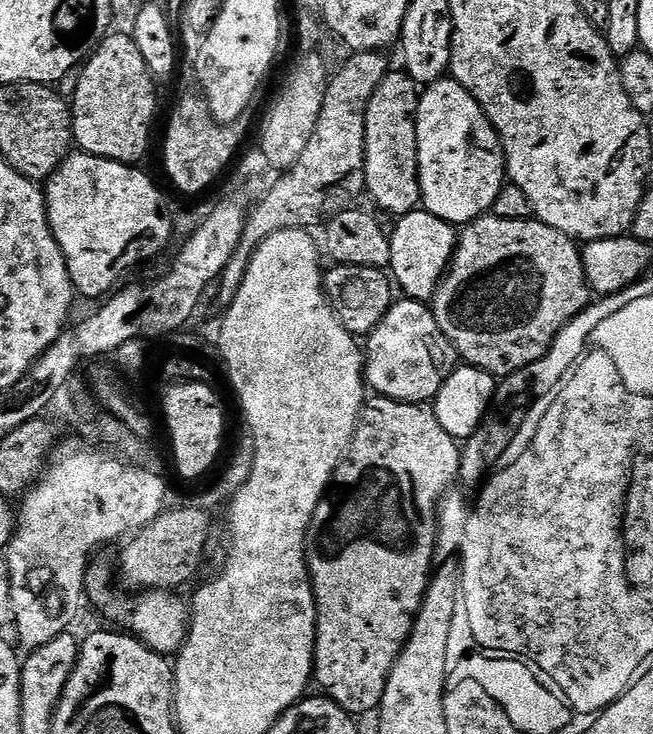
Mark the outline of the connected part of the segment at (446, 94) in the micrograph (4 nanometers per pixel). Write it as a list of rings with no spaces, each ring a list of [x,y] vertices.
[[[441,78],[423,89],[416,125],[423,211],[434,214],[453,226],[471,224],[480,216],[491,213],[494,202],[506,183],[506,165],[500,136],[488,121],[488,115],[481,110],[480,103],[456,80]]]

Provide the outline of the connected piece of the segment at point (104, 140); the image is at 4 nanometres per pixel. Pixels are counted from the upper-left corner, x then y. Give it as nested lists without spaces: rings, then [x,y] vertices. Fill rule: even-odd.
[[[113,31],[101,40],[104,41],[97,46],[88,65],[86,60],[79,69],[77,92],[70,99],[72,138],[75,147],[89,156],[136,166],[147,154],[148,139],[152,136],[157,81],[131,35]]]

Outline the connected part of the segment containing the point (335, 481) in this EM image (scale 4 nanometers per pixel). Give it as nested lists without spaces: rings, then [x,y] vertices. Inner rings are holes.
[[[376,396],[369,399],[364,407],[360,410],[360,421],[356,423],[356,429],[352,435],[352,440],[348,444],[348,449],[344,452],[344,457],[340,459],[340,465],[337,466],[335,472],[332,474],[331,485],[324,497],[320,501],[319,506],[314,510],[312,521],[308,527],[308,539],[304,541],[304,550],[306,559],[308,561],[308,574],[312,578],[312,593],[316,599],[316,658],[314,661],[314,680],[315,683],[320,683],[323,691],[326,693],[329,700],[333,700],[340,708],[345,708],[349,714],[363,714],[365,712],[375,712],[379,709],[380,699],[384,696],[386,690],[386,682],[388,675],[392,673],[394,662],[404,651],[406,645],[409,643],[412,634],[412,624],[416,621],[416,615],[420,613],[420,607],[424,601],[424,595],[428,592],[429,583],[434,575],[434,563],[432,559],[436,556],[436,528],[438,529],[438,509],[441,507],[442,501],[445,499],[448,487],[456,480],[456,475],[460,472],[460,464],[462,465],[462,448],[461,445],[450,434],[446,434],[446,430],[442,430],[442,422],[438,422],[436,417],[435,407],[429,406],[427,403],[422,404],[407,404],[401,400],[387,400],[385,396]]]

